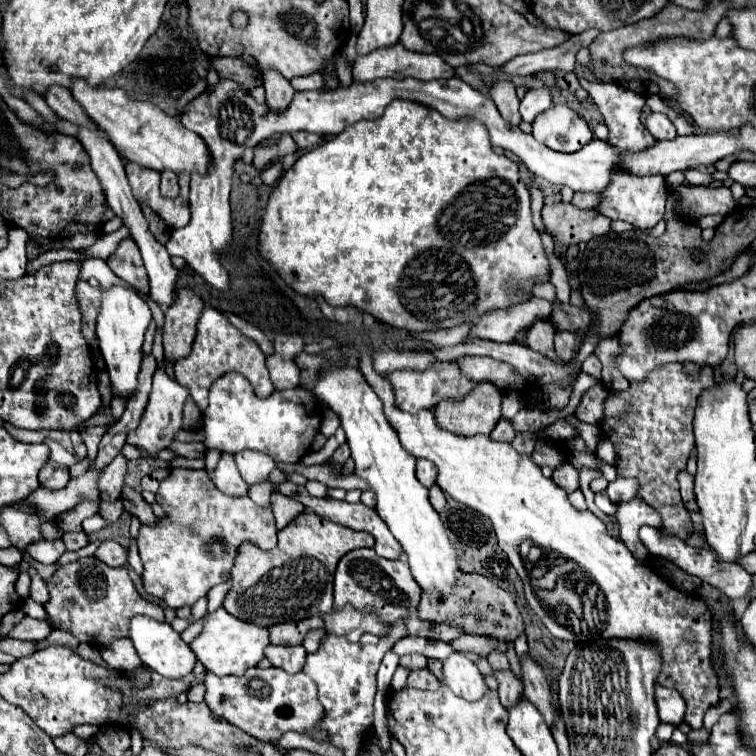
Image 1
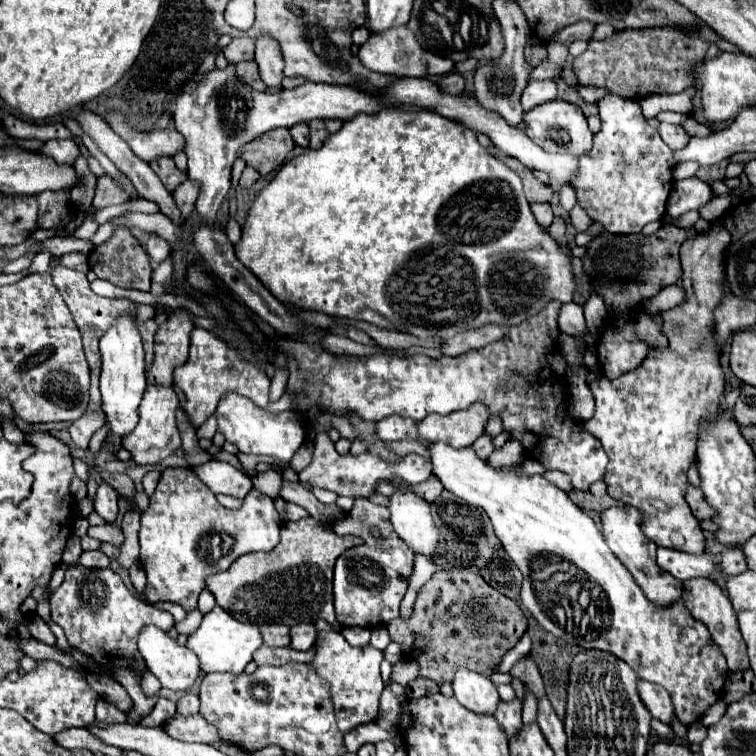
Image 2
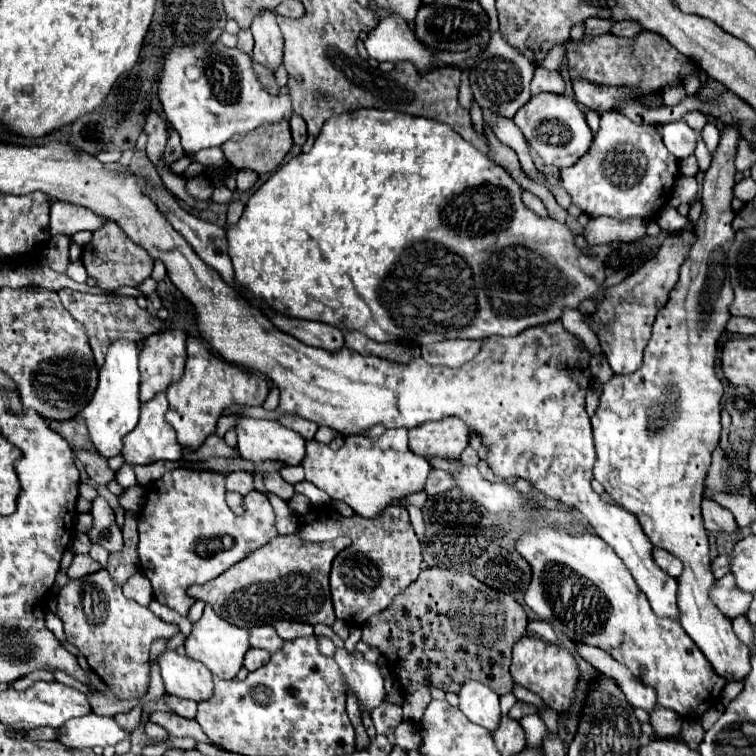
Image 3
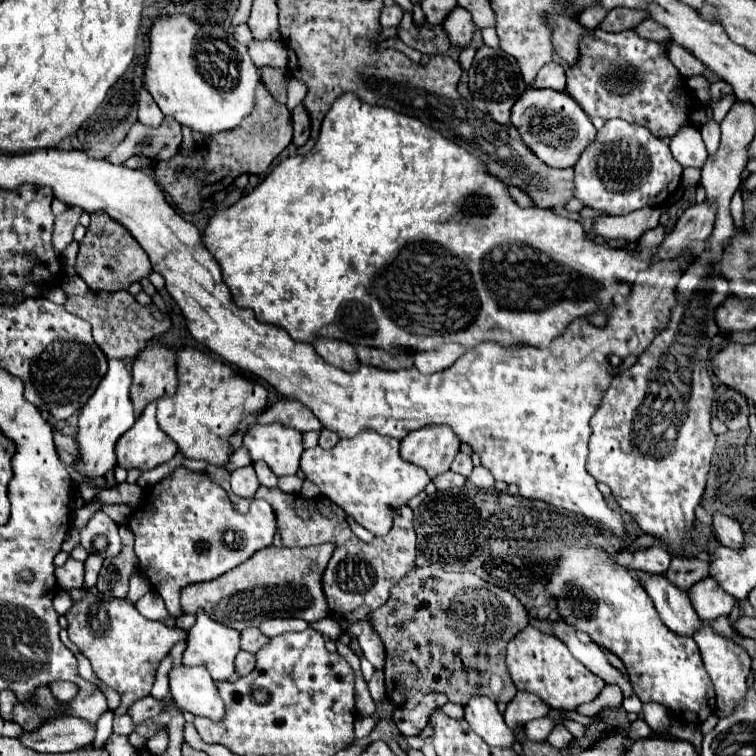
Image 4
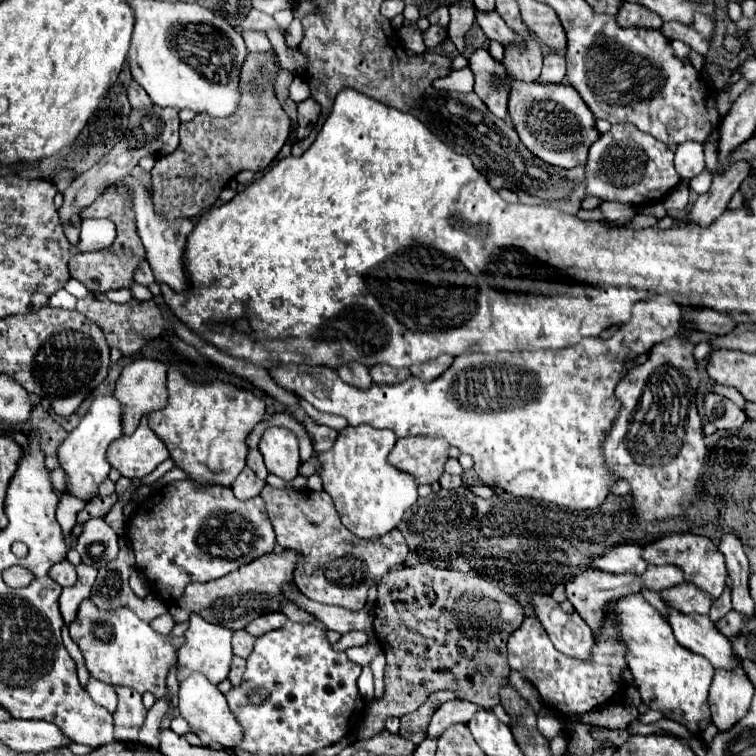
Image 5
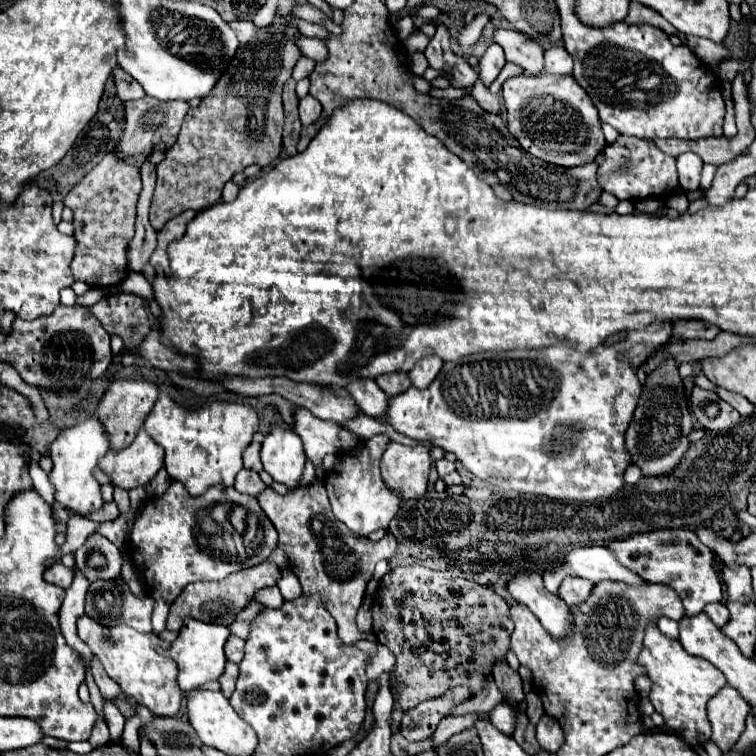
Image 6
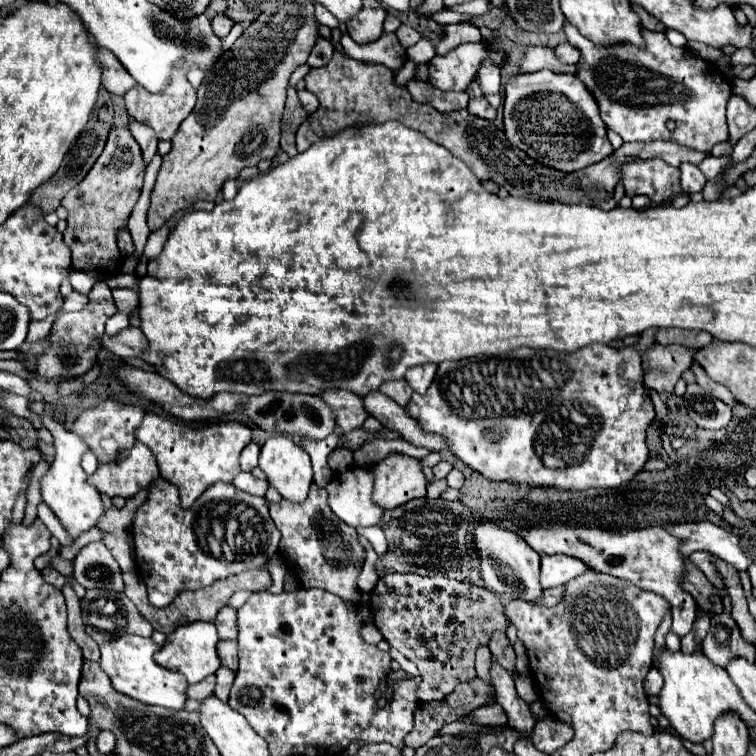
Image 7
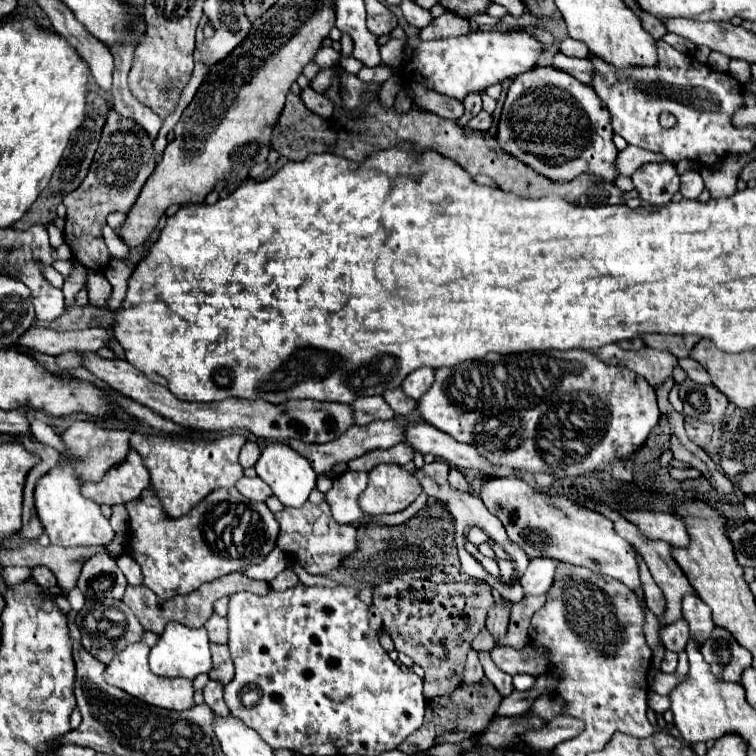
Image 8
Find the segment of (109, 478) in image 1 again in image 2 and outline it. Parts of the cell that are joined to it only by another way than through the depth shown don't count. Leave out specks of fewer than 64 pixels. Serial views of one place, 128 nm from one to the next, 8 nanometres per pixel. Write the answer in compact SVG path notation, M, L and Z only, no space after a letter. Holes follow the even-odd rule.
M108 484L98 486L96 496L94 496L94 510L106 520L106 524L112 524L116 520L116 514L118 514L116 500L118 500L118 494L112 486Z

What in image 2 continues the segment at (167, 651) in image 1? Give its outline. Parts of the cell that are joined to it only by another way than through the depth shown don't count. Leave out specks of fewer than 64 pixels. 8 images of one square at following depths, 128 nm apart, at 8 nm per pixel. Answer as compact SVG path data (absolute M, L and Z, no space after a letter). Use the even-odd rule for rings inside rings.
M156 626L142 628L138 650L144 656L146 668L154 672L164 688L184 692L194 686L200 674L198 656L172 640L164 630Z

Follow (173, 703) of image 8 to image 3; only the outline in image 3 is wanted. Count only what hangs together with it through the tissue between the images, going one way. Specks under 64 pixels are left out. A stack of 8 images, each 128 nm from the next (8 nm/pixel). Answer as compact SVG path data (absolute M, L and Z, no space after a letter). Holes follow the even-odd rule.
M98 570L80 580L70 580L58 596L58 618L64 622L64 634L74 644L102 682L116 694L118 700L144 696L148 690L150 646L158 638L172 638L178 626L162 622L148 608L122 594L106 570Z

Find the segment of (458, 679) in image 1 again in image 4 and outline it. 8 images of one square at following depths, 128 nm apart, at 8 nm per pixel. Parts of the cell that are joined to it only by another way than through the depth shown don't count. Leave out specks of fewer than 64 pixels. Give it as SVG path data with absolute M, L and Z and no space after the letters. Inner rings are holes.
M480 696L476 700L470 700L464 706L464 718L470 724L470 728L488 744L488 746L500 746L510 748L514 744L514 734L506 726L502 714L498 712L496 704L492 700Z

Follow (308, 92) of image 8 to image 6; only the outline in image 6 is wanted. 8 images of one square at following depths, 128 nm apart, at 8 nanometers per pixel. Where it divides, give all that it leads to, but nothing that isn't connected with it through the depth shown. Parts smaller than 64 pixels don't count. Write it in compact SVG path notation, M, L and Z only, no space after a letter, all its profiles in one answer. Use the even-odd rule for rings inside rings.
M306 96L300 100L300 120L304 126L314 124L320 118L320 112L322 112L322 108L320 108L320 102L316 98Z

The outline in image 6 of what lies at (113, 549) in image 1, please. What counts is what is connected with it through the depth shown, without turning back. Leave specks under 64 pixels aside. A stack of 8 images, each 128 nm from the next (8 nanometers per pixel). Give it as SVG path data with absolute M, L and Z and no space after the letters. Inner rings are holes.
M58 562L58 564L54 564L52 568L48 568L44 572L44 580L50 582L50 584L56 584L60 588L68 588L72 584L72 580L74 580L74 574L72 574L70 568L66 568L64 564Z

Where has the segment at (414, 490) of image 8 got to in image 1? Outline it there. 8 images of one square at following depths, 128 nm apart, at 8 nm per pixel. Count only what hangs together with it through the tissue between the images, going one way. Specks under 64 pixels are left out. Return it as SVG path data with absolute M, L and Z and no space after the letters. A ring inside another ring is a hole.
M478 384L474 392L470 392L464 400L452 404L452 402L440 402L436 404L436 424L456 436L476 436L476 434L490 434L496 422L500 420L500 404L502 404L502 394L494 384Z

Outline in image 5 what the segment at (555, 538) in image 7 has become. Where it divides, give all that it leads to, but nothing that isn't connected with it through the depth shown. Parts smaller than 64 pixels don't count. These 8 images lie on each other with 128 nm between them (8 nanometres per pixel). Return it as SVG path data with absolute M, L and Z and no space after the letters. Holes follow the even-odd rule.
M688 532L686 534L668 534L650 544L644 544L642 560L650 566L664 566L664 564L678 566L684 572L684 582L694 584L702 592L708 592L712 598L718 598L722 594L726 578L728 578L724 556L718 552L718 546L706 536L696 536Z

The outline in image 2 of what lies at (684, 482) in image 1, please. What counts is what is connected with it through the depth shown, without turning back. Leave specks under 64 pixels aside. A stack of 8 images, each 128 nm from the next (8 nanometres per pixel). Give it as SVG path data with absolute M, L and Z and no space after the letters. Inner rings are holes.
M688 486L688 492L686 492L686 500L694 512L694 516L702 522L702 520L712 520L712 516L716 516L716 510L706 502L704 494L700 488L694 488L694 486Z

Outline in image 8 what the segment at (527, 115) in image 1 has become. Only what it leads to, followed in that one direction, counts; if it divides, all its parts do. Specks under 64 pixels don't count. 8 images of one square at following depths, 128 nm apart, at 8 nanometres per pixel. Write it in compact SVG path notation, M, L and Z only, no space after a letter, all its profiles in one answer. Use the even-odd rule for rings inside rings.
M566 38L560 42L560 52L566 54L566 56L574 56L574 58L588 58L590 52L588 52L588 46L580 40L574 40L574 38Z

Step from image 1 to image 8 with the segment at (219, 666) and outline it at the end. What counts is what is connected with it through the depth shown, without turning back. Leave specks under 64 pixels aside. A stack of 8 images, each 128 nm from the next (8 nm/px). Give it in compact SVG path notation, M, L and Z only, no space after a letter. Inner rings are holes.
M168 622L166 630L160 634L158 642L150 650L150 670L164 678L188 678L194 680L200 672L212 670L210 660L210 640L206 628L188 628L178 622Z

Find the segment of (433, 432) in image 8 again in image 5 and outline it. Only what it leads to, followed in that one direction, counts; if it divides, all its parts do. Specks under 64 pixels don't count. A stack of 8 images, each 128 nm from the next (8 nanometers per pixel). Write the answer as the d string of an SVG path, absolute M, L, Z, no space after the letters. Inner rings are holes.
M352 364L352 368L338 368L338 374L346 384L350 384L358 390L366 390L372 386L368 368L360 368L360 364Z

